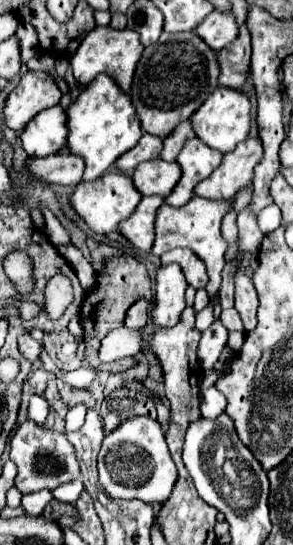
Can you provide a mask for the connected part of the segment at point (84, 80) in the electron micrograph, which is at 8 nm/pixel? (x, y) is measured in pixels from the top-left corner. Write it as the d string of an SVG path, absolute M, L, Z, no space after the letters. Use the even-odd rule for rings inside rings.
M95 26L79 44L77 52L71 56L71 68L73 74L77 78L79 84L87 86L97 74L111 74L113 78L117 78L119 86L123 88L123 92L131 90L131 82L133 82L133 74L135 74L135 66L141 58L143 52L143 44L139 40L139 34L135 30L115 30L111 26Z

